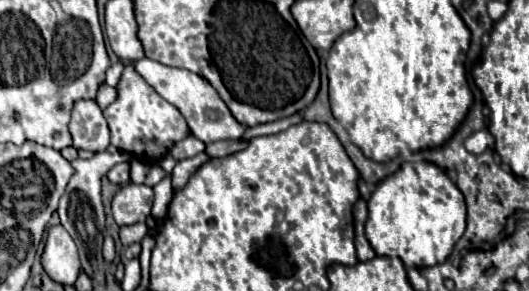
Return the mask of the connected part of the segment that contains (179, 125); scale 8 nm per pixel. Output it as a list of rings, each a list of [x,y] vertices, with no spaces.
[[[131,63],[125,65],[125,71],[115,89],[117,99],[103,111],[103,115],[111,129],[111,145],[115,145],[119,151],[131,153],[141,161],[155,165],[169,153],[169,149],[177,141],[191,135],[191,129],[187,129],[187,121],[183,121],[183,115],[171,103],[159,97]]]

